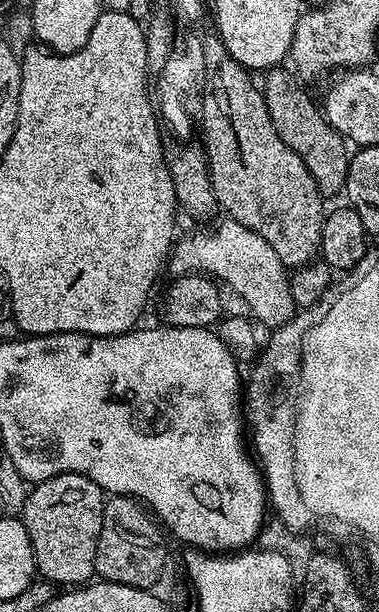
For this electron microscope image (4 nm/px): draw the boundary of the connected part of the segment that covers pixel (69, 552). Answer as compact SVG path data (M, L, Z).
M62 472L59 476L51 476L48 480L38 481L35 488L27 496L23 504L21 519L25 530L29 530L29 538L33 542L35 570L42 579L56 586L83 586L95 576L95 559L97 558L97 542L103 525L103 506L105 493L89 478L72 472Z

